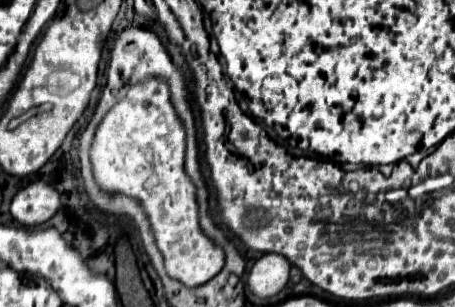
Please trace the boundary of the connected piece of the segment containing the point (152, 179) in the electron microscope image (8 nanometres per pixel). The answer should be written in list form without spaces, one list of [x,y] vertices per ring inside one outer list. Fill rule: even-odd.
[[[144,79],[130,87],[124,99],[120,99],[98,123],[94,141],[90,147],[92,175],[100,191],[108,195],[126,195],[138,201],[144,207],[144,213],[150,219],[150,231],[158,245],[158,251],[164,257],[166,273],[172,279],[178,279],[182,285],[194,289],[202,283],[208,283],[218,271],[222,271],[226,253],[220,245],[216,245],[200,227],[198,219],[198,197],[192,179],[188,179],[184,171],[184,151],[186,151],[186,131],[182,119],[170,99],[170,89],[166,79]]]

